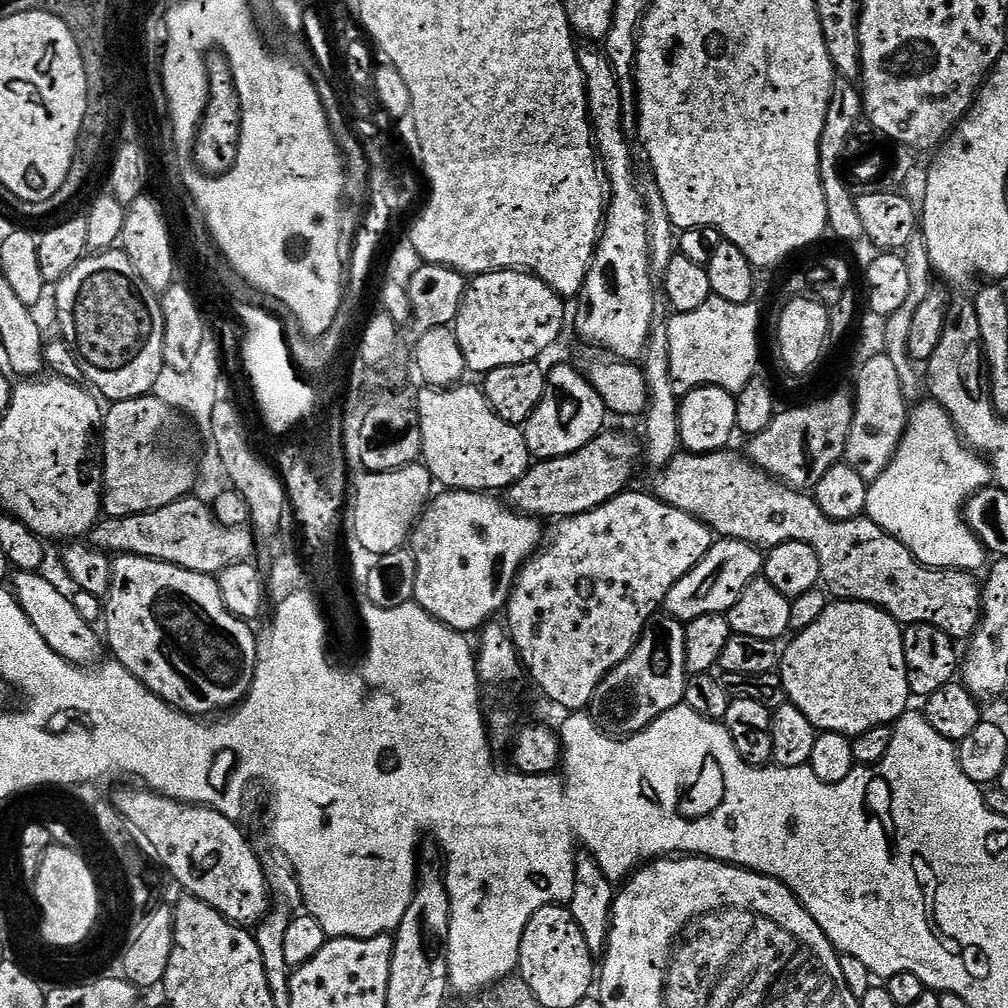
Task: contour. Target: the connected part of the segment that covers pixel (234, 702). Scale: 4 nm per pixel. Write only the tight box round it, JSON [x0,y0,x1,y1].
[106,555,258,718]

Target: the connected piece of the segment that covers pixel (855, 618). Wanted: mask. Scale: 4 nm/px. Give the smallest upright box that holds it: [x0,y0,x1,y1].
[778,600,909,737]

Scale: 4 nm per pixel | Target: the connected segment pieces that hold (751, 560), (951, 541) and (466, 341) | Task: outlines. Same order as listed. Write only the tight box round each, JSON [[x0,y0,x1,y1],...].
[[663,538,765,622],[864,398,993,570],[454,272,565,374]]

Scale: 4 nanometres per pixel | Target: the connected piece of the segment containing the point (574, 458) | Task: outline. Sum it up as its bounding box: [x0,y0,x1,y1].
[509,430,641,520]

